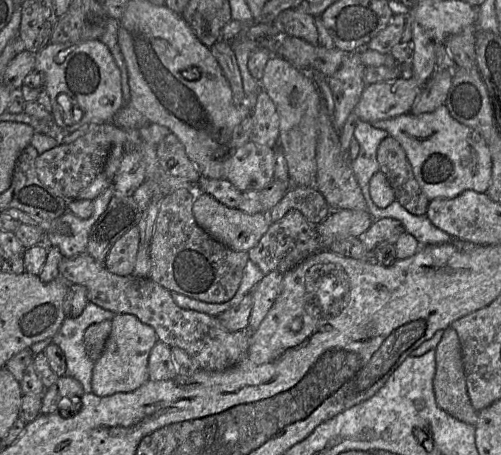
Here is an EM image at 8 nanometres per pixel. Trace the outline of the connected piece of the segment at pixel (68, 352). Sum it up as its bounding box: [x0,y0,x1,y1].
[51,302,114,393]

